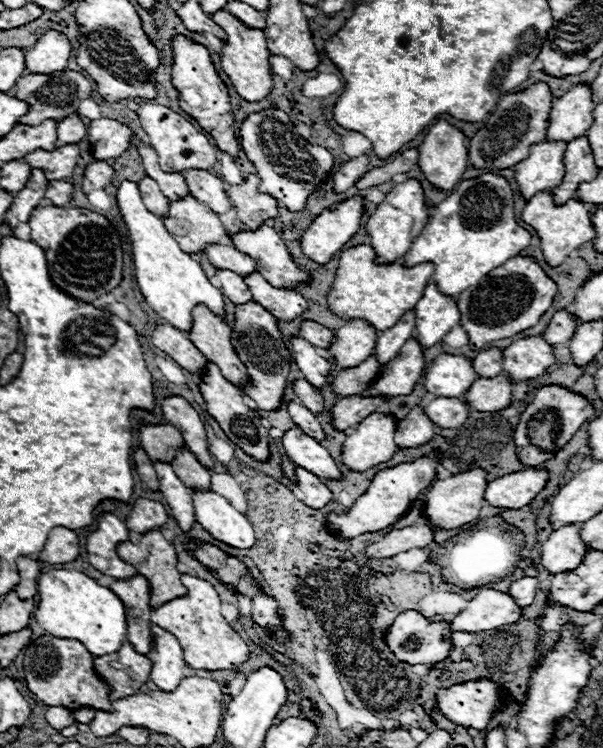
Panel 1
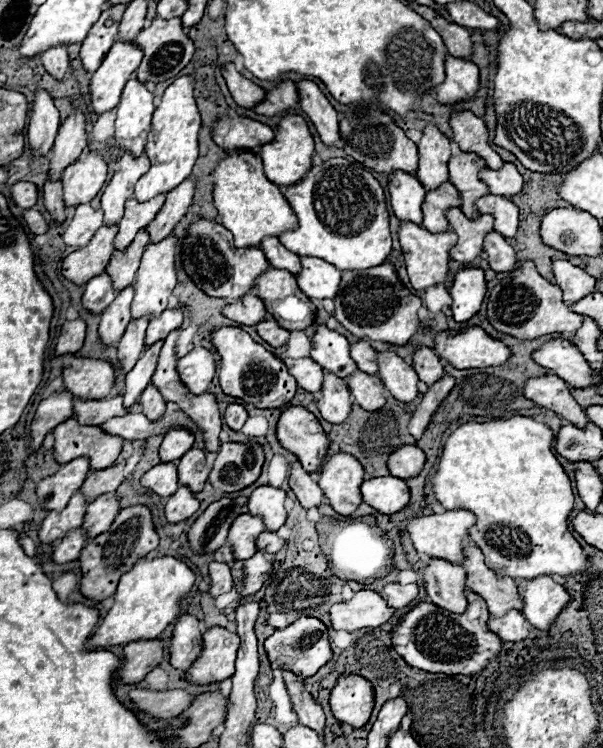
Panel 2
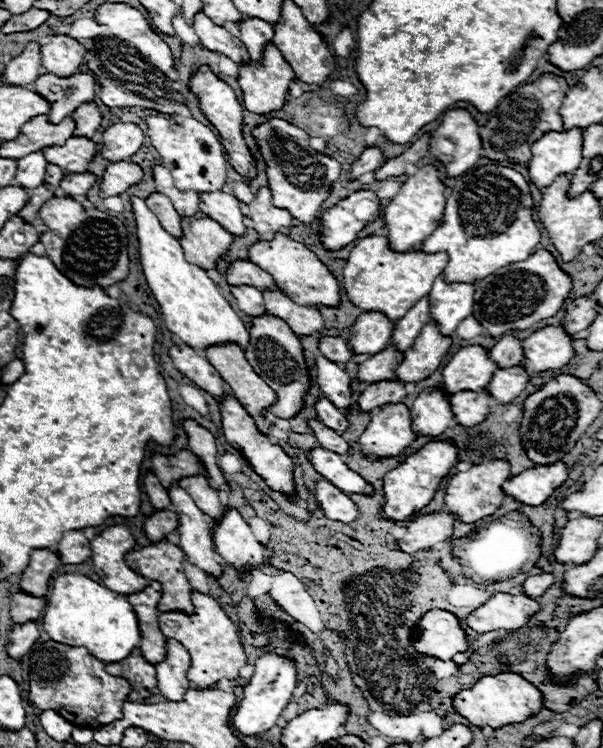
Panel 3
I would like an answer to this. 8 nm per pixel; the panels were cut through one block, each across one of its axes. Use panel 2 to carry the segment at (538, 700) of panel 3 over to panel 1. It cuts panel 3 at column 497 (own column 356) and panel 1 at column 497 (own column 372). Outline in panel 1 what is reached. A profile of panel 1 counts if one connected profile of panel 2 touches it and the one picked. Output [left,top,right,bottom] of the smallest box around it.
[436,680,502,730]

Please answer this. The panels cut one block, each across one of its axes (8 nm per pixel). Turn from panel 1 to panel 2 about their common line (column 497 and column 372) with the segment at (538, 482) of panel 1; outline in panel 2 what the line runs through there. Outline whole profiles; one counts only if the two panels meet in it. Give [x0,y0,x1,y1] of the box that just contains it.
[360,476,410,514]

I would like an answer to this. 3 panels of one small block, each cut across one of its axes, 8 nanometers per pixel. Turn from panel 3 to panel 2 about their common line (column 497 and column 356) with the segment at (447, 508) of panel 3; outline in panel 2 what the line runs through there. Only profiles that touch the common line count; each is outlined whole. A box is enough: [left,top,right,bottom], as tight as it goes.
[318,452,364,516]

